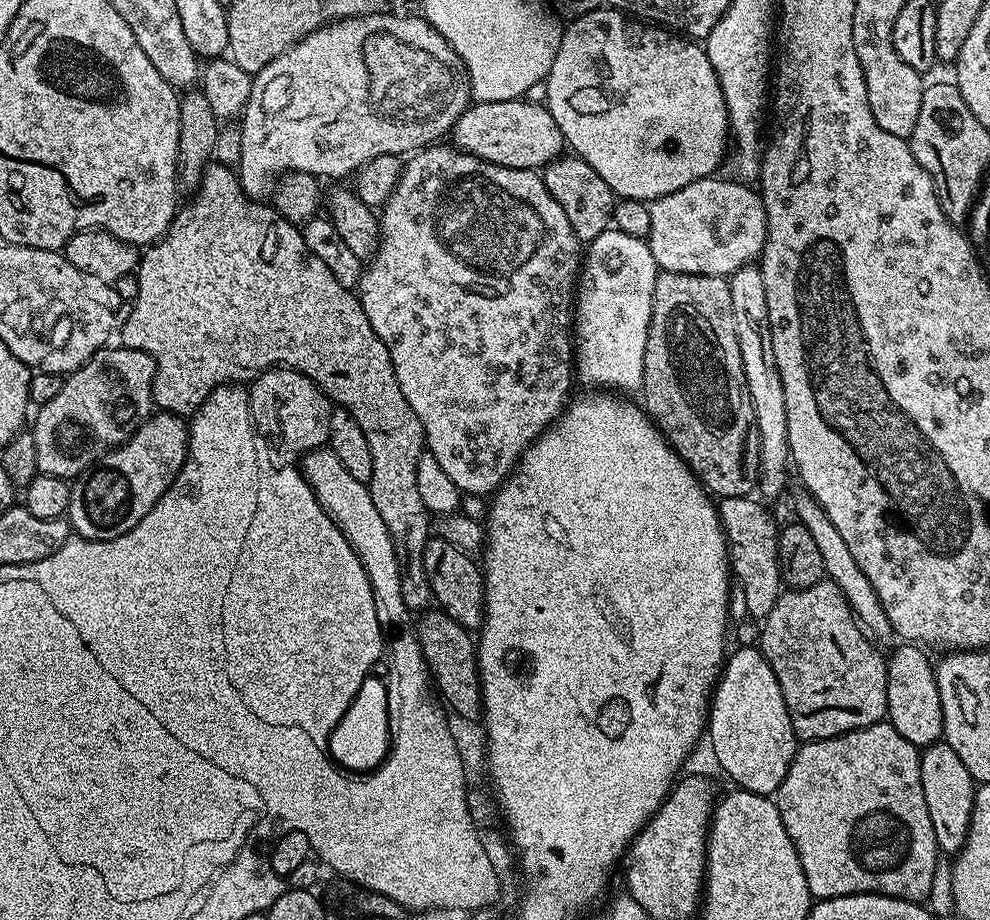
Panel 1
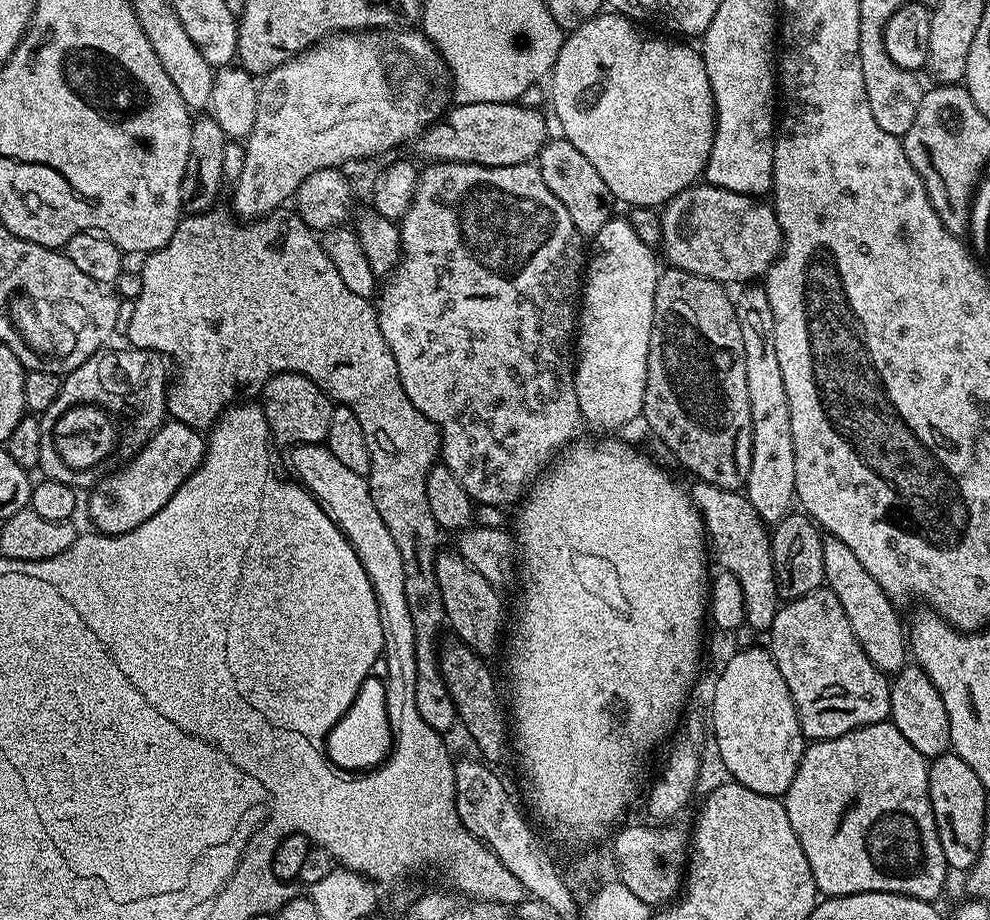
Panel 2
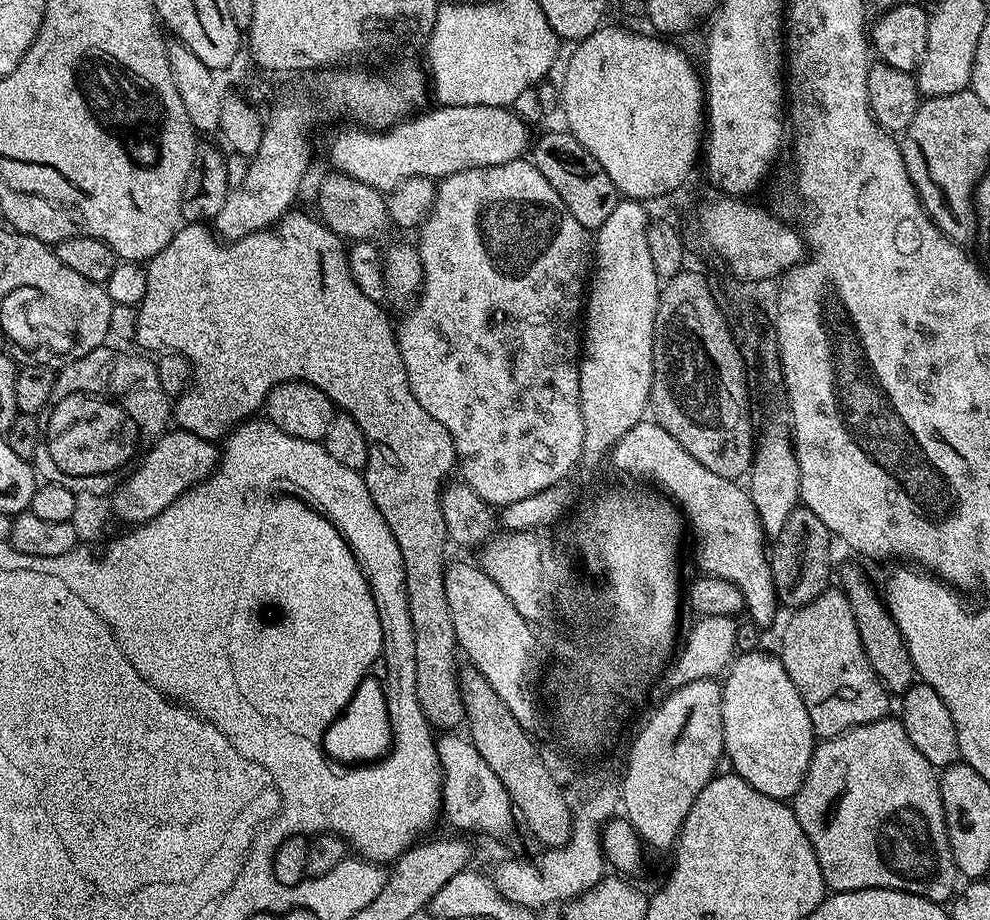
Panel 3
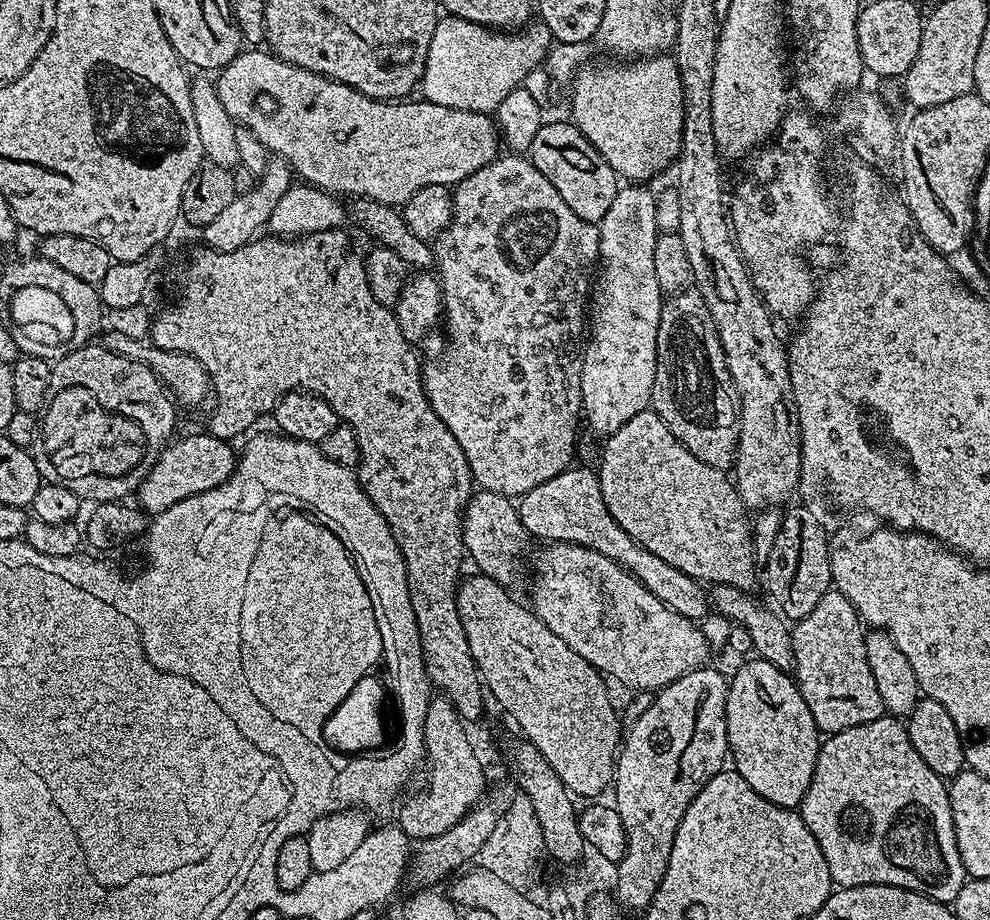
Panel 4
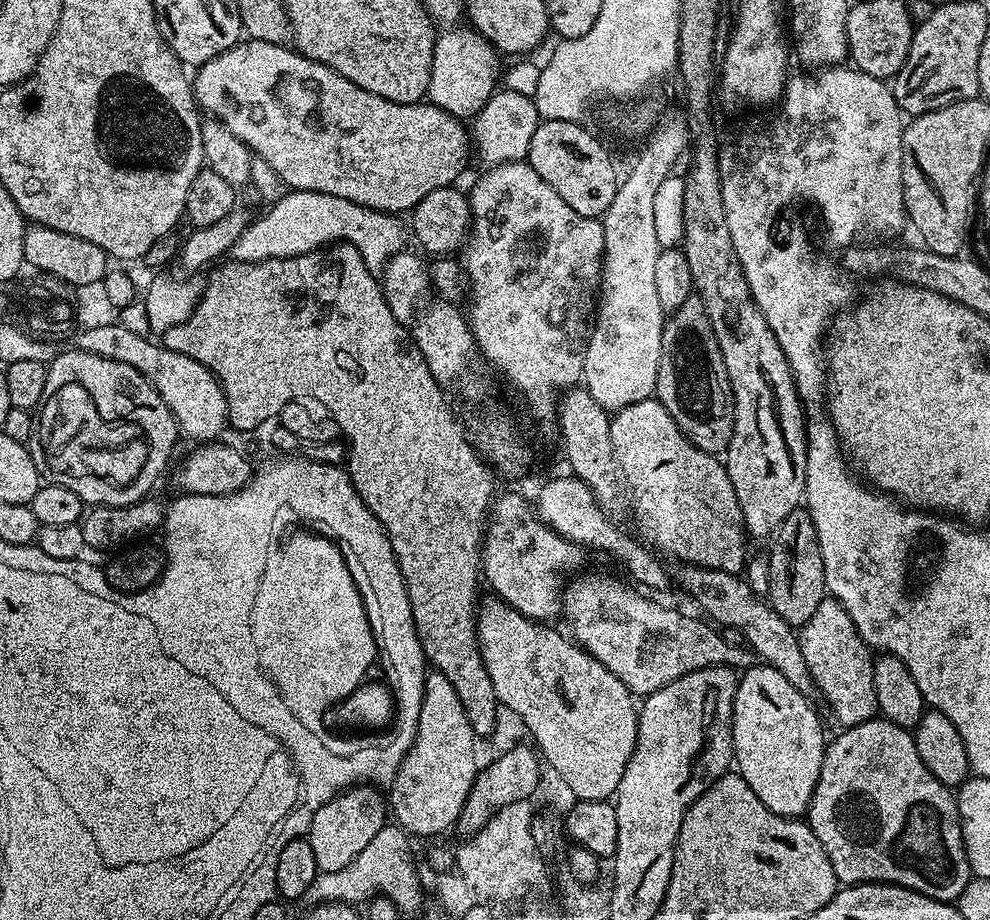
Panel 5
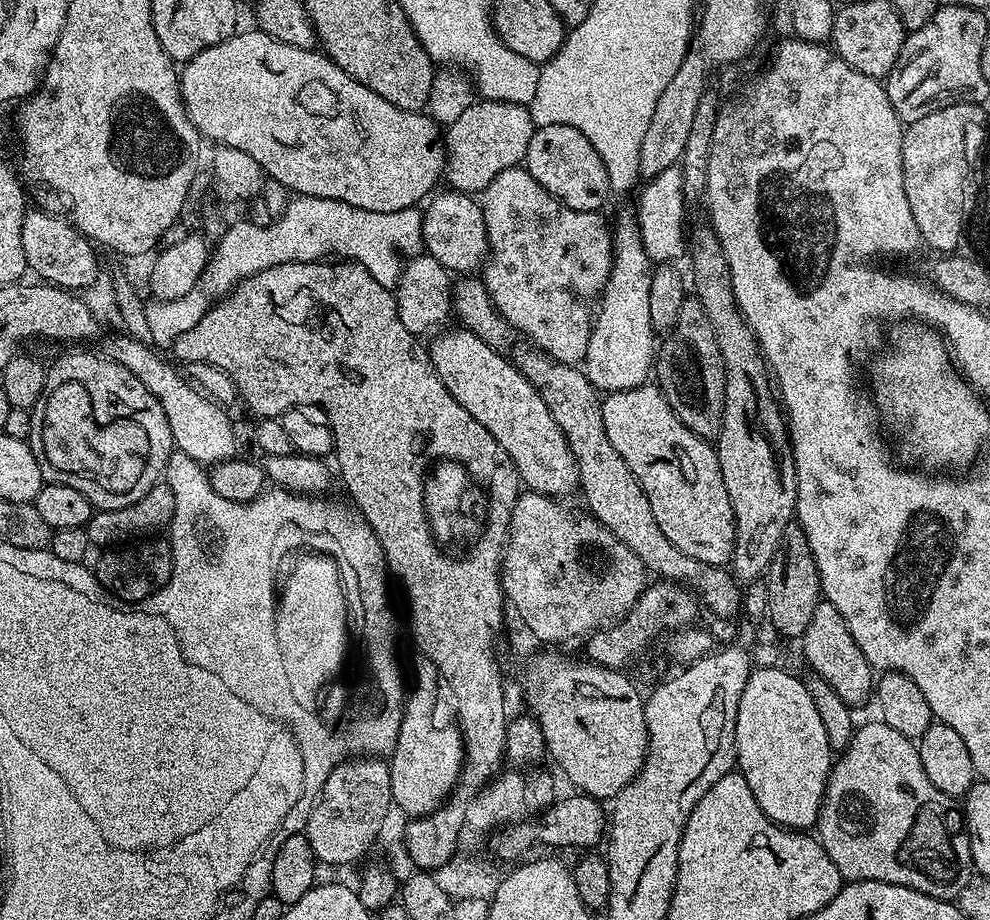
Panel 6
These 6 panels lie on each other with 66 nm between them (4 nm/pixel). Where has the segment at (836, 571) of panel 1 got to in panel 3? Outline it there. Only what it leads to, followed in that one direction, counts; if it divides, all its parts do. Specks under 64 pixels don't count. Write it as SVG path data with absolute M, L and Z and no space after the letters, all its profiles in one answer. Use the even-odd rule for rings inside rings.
M852 566L846 567L840 574L838 574L838 580L840 576L839 585L844 596L850 602L851 612L854 614L855 625L858 626L859 638L862 639L863 649L866 650L867 661L870 662L871 669L883 682L885 688L893 695L901 695L910 689L915 681L915 668L913 666L913 660L909 656L909 651L906 650L904 639L901 638L901 632L898 630L896 623L892 616L888 612L887 605L884 603L881 595L876 592L873 586L865 580L863 574Z

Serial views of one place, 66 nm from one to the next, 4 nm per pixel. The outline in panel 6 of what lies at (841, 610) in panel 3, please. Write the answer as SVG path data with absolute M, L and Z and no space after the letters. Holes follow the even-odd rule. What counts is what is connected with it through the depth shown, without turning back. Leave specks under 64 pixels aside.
M821 602L814 610L814 618L810 618L810 626L806 626L802 637L804 656L815 675L821 676L836 691L838 698L850 706L857 706L874 692L874 669L866 662L862 650L858 650L858 642L854 642L854 634L850 634L850 626L846 626L846 618L834 610L834 606Z

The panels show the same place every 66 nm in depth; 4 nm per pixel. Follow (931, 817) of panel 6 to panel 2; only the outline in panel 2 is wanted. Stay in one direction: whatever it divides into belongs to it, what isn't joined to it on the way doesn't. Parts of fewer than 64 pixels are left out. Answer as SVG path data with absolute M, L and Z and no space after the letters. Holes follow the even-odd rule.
M891 722L883 724L867 724L861 728L850 730L838 738L818 740L809 743L802 754L802 762L798 766L798 774L794 774L794 782L783 794L786 818L790 818L790 826L794 826L794 834L798 834L798 842L802 842L802 850L806 854L806 862L810 862L810 874L816 883L816 891L821 897L849 896L863 892L897 892L910 898L918 898L929 902L939 901L940 891L950 877L950 869L946 862L946 854L942 854L942 842L938 842L938 826L934 822L934 810L930 806L930 790L928 789L929 761L906 738L902 738L902 730L898 730Z

